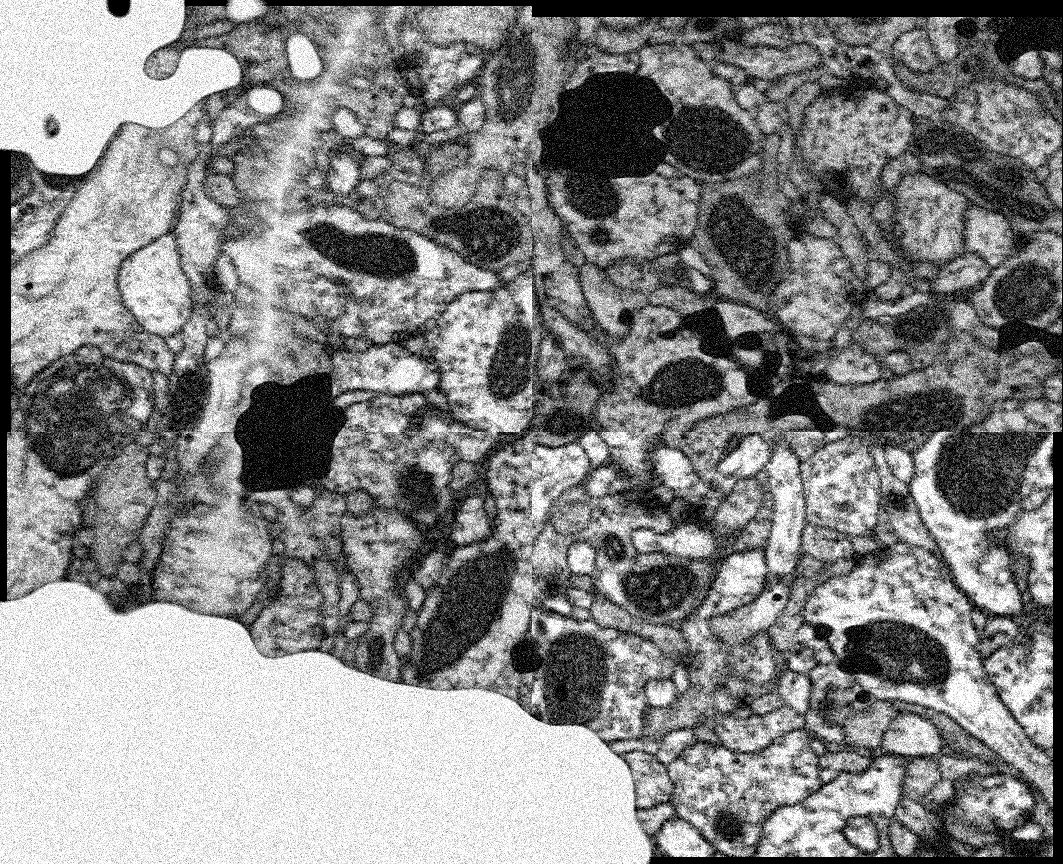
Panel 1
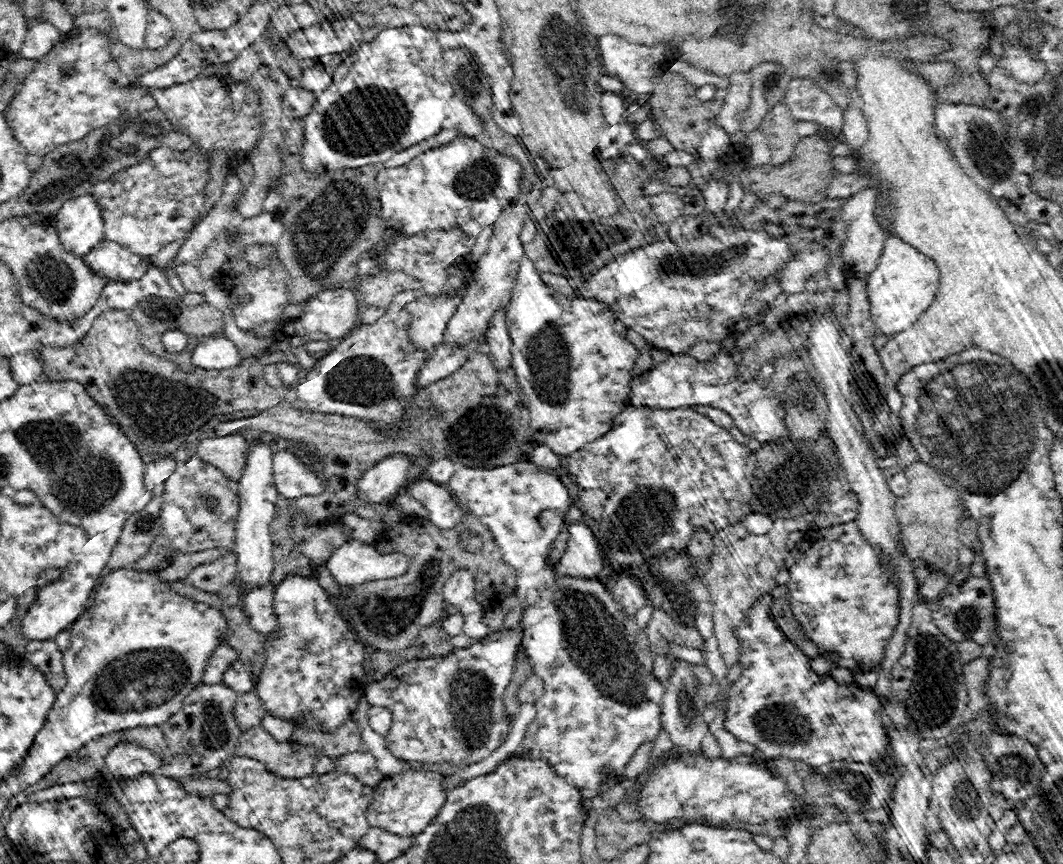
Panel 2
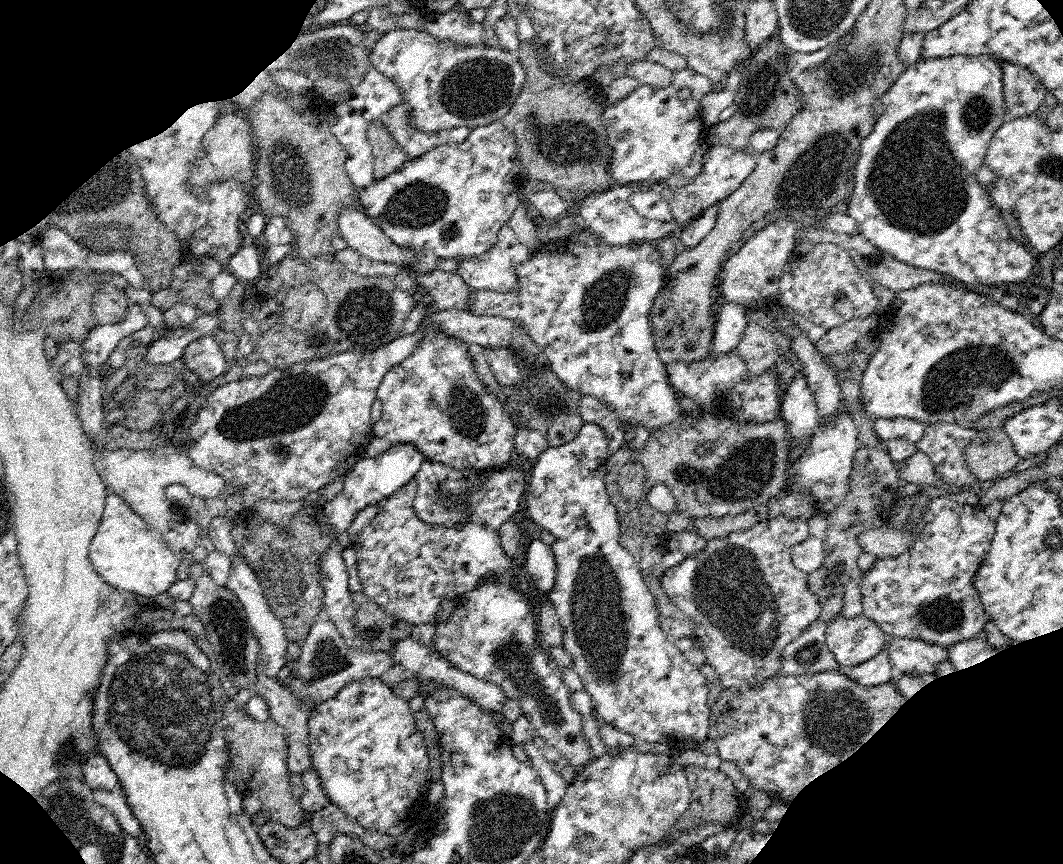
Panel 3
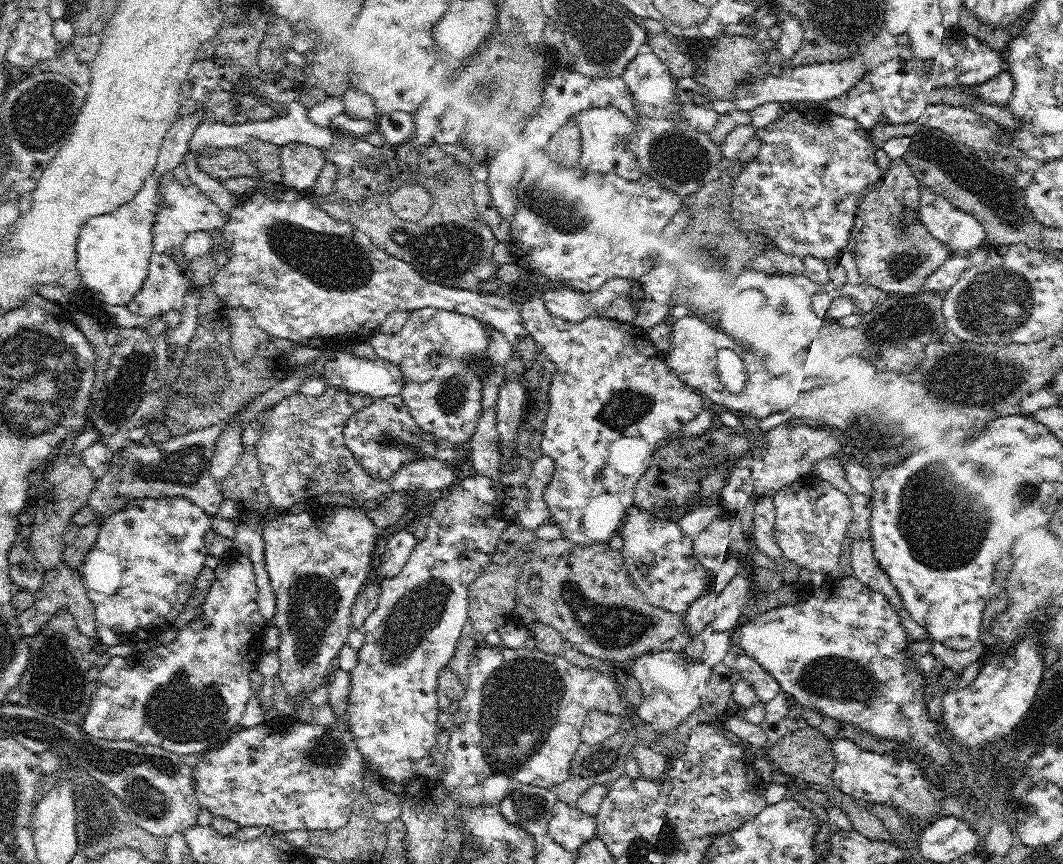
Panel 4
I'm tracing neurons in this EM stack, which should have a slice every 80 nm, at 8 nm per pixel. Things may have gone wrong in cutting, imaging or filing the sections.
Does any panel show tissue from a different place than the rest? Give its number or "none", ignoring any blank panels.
none

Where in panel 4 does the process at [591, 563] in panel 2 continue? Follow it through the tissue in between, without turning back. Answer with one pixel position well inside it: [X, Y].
[398, 548]

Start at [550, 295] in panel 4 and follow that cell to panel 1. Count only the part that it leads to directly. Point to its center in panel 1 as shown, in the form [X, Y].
[611, 306]

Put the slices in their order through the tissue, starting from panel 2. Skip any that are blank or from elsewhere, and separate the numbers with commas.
2, 1, 3, 4

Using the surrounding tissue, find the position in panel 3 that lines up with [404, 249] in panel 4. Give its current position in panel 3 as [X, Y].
[331, 348]

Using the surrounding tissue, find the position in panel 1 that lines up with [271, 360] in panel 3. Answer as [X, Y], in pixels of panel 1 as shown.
[388, 209]

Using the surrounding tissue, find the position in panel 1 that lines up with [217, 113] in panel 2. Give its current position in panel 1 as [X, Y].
[856, 131]

